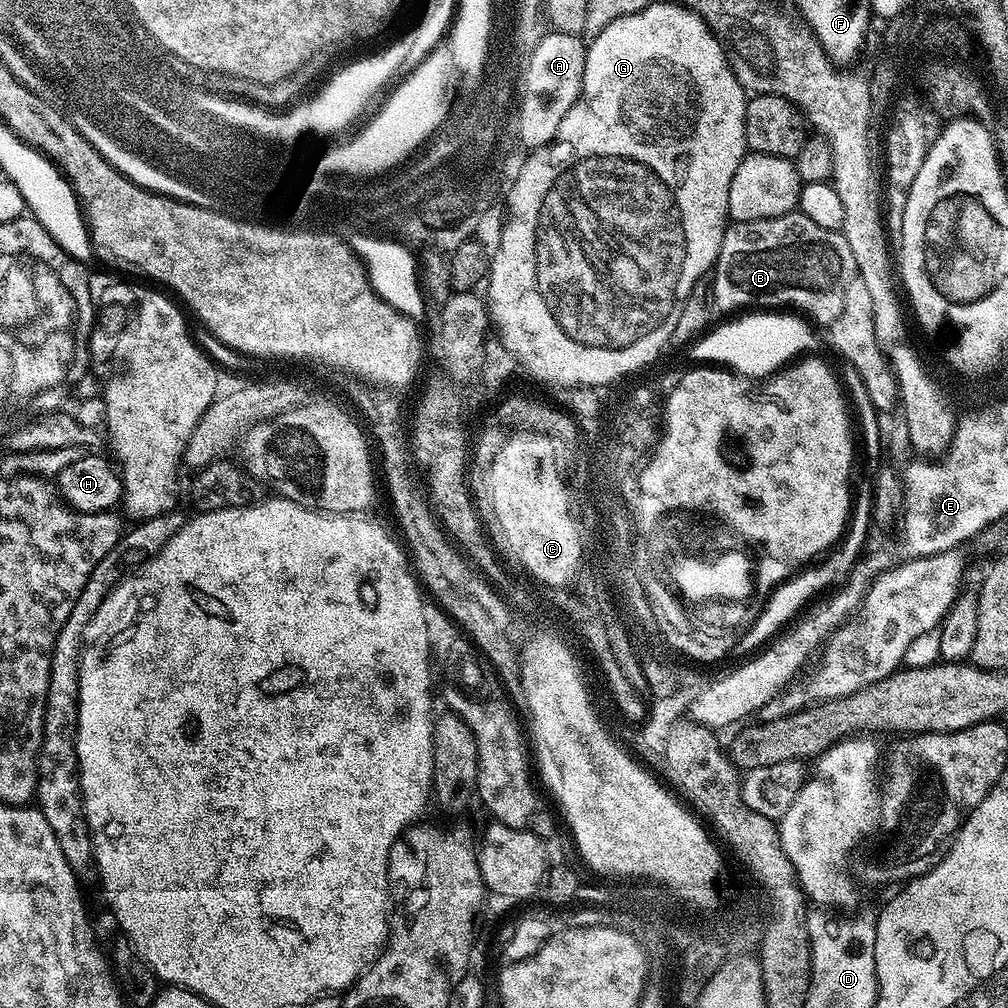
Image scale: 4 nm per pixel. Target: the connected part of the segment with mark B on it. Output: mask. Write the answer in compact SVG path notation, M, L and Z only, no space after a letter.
M793 210L784 216L765 220L737 220L729 223L724 229L722 246L710 279L712 299L719 311L720 308L724 312L732 312L735 308L776 310L781 307L779 304L789 304L792 307L789 309L809 312L804 314L817 325L828 326L834 318L838 318L838 314L842 314L842 298L846 298L846 286L850 286L855 277L854 254L850 254L850 242L846 242L843 231L826 230L818 226L818 222L810 222L810 218L806 218L799 210Z

